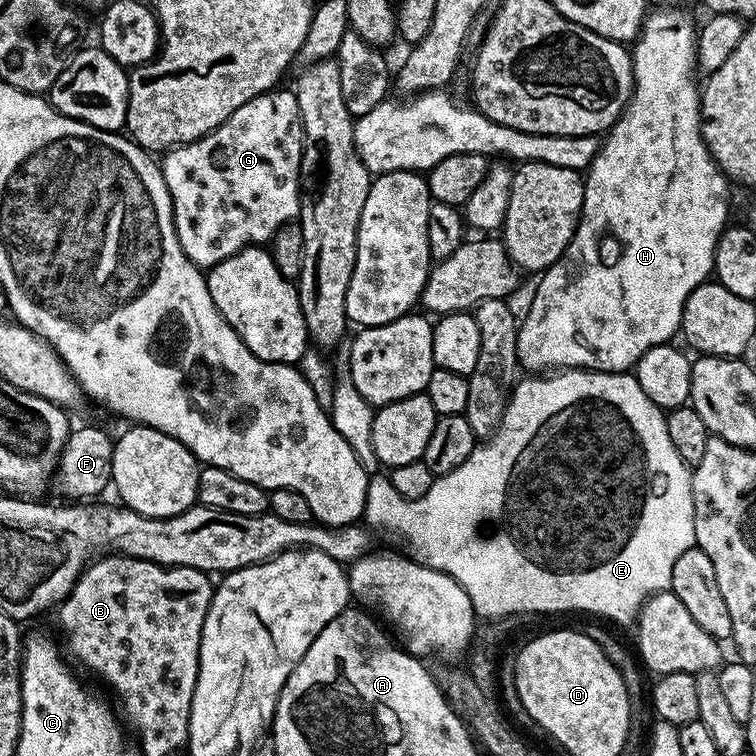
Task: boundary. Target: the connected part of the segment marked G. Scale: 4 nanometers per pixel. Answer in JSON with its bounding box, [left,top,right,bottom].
[159,90,306,270]

